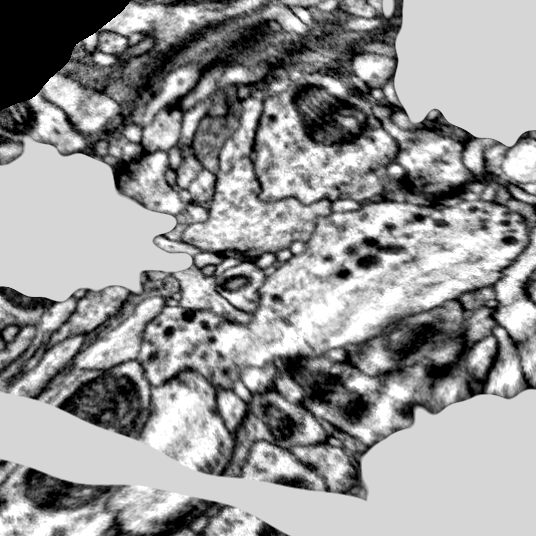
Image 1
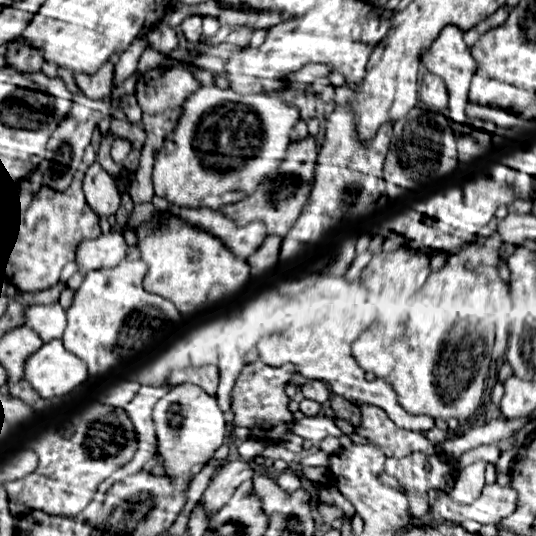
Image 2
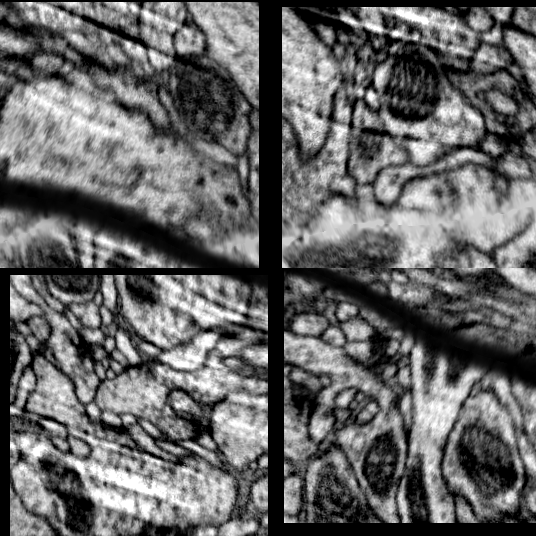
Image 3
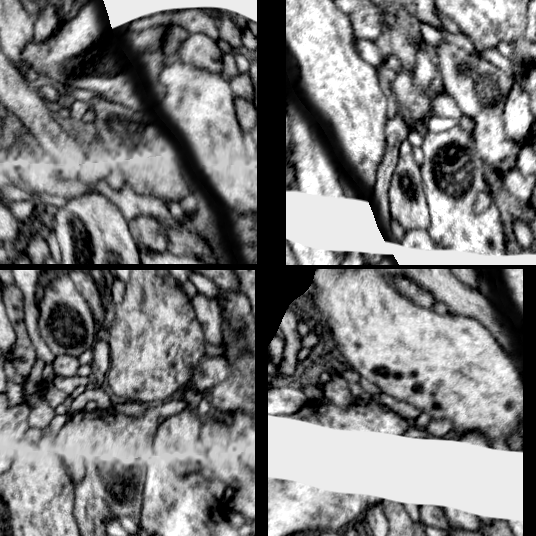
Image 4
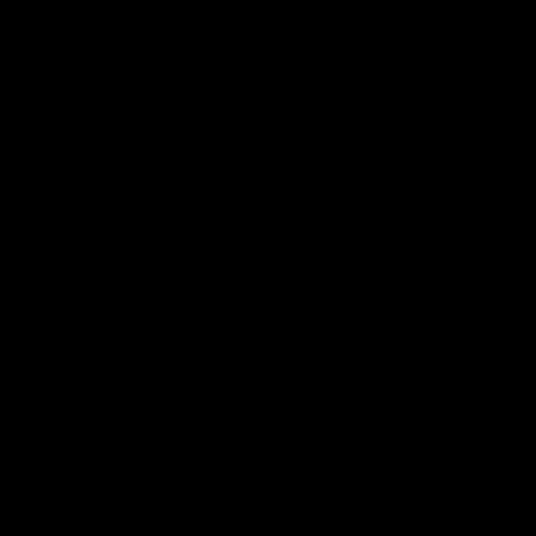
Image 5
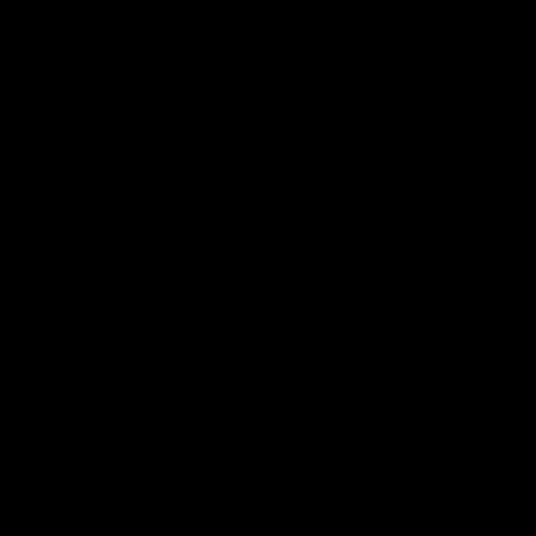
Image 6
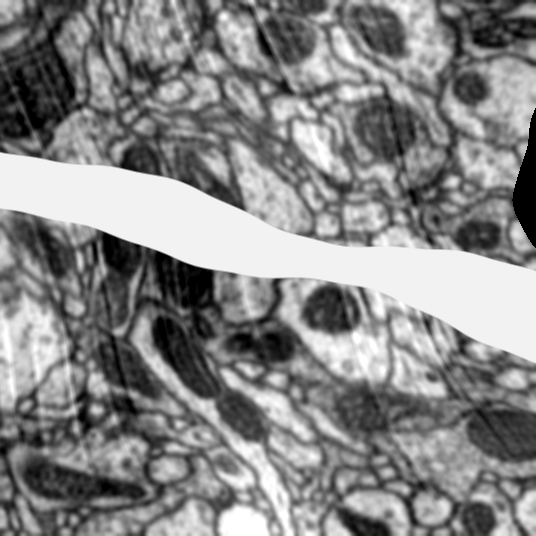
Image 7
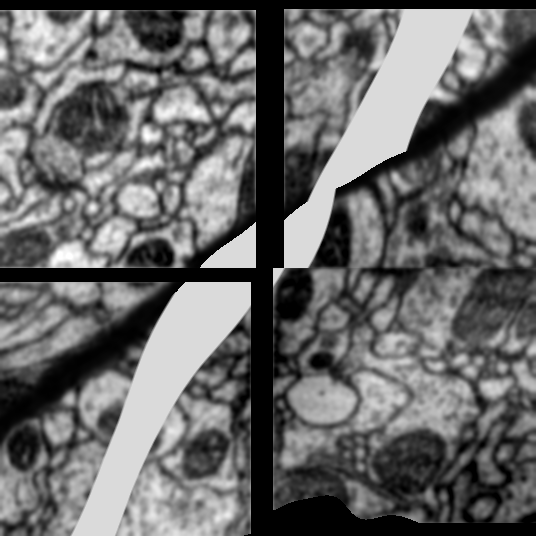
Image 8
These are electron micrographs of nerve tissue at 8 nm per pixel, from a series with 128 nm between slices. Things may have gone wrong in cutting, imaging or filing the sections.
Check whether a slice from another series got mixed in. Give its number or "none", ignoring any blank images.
none

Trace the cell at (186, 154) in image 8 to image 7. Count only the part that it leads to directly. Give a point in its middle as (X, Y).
(310, 194)

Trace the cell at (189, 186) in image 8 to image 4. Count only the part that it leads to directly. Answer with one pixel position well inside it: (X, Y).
(336, 86)

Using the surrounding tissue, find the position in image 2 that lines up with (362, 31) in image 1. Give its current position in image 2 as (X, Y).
(534, 433)

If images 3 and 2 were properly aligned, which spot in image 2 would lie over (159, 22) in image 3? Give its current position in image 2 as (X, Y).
(463, 78)

